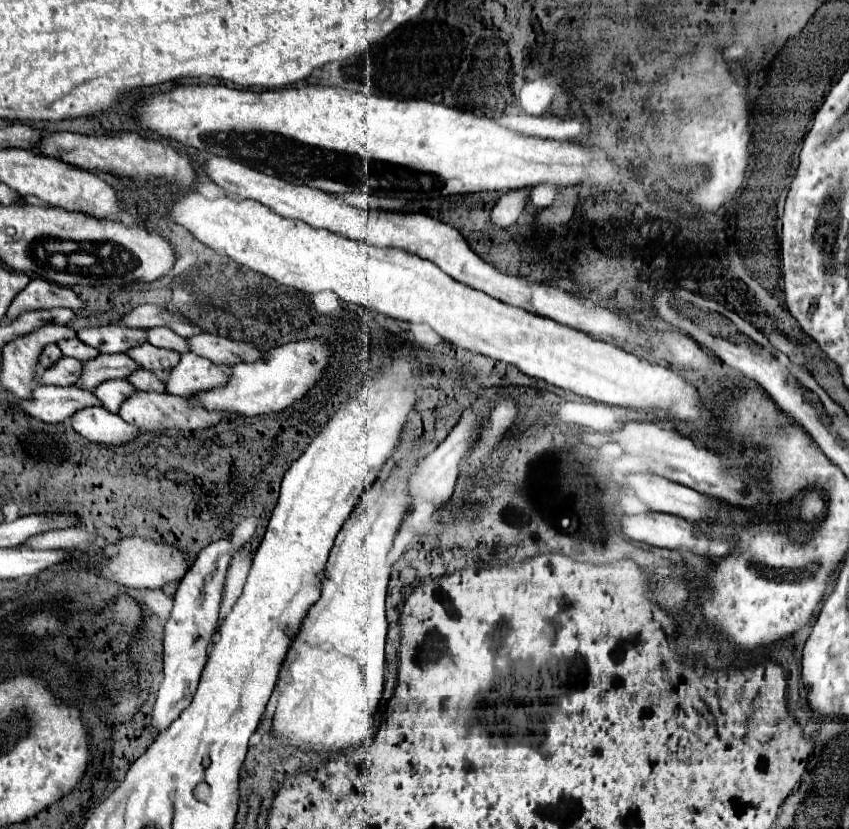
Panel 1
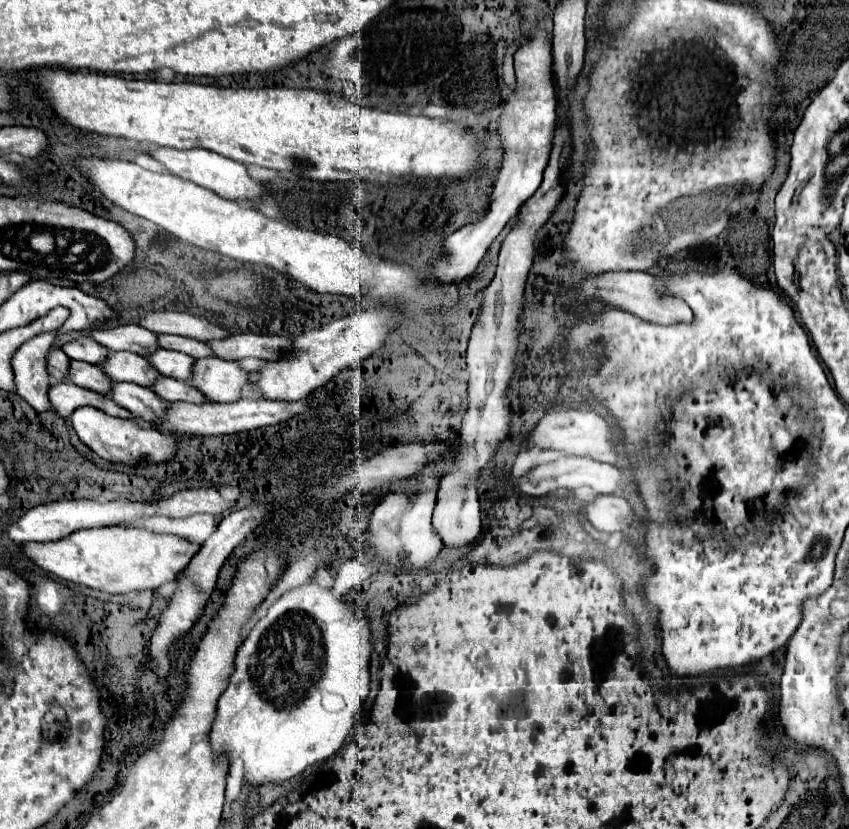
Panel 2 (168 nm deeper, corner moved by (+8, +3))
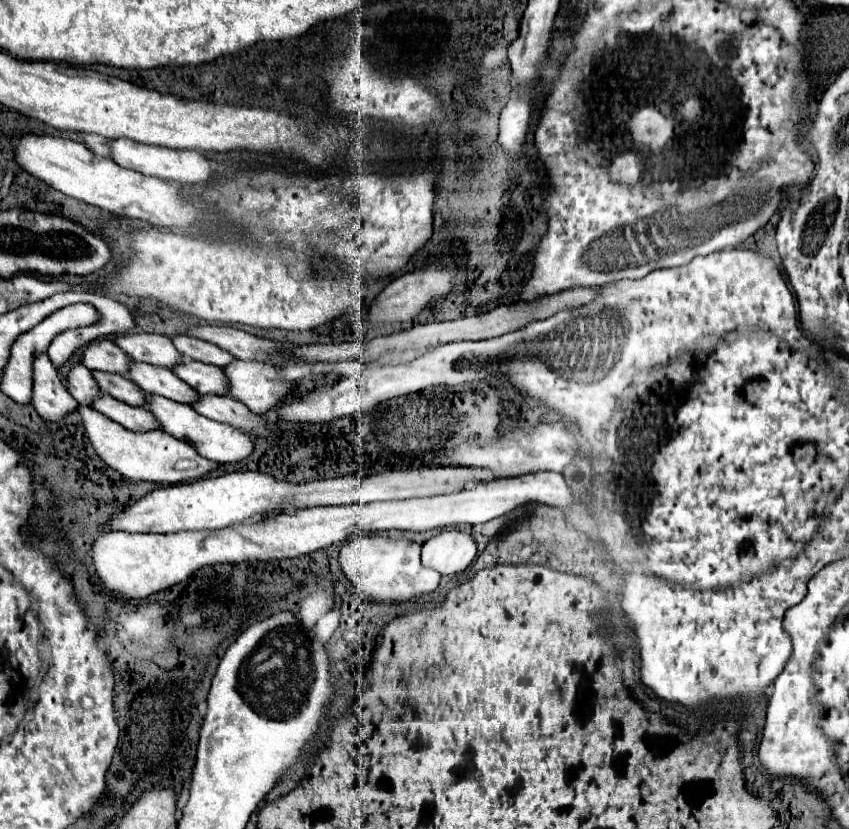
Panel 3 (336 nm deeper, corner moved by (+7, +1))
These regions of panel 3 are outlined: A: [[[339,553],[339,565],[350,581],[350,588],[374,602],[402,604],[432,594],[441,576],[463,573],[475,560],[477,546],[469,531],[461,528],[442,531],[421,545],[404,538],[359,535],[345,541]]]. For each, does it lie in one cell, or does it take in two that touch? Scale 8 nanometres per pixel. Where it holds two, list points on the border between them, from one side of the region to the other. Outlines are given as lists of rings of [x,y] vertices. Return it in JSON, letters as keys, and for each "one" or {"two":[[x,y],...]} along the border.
{"A":{"two":[[421,544],[420,561],[441,575]]}}

